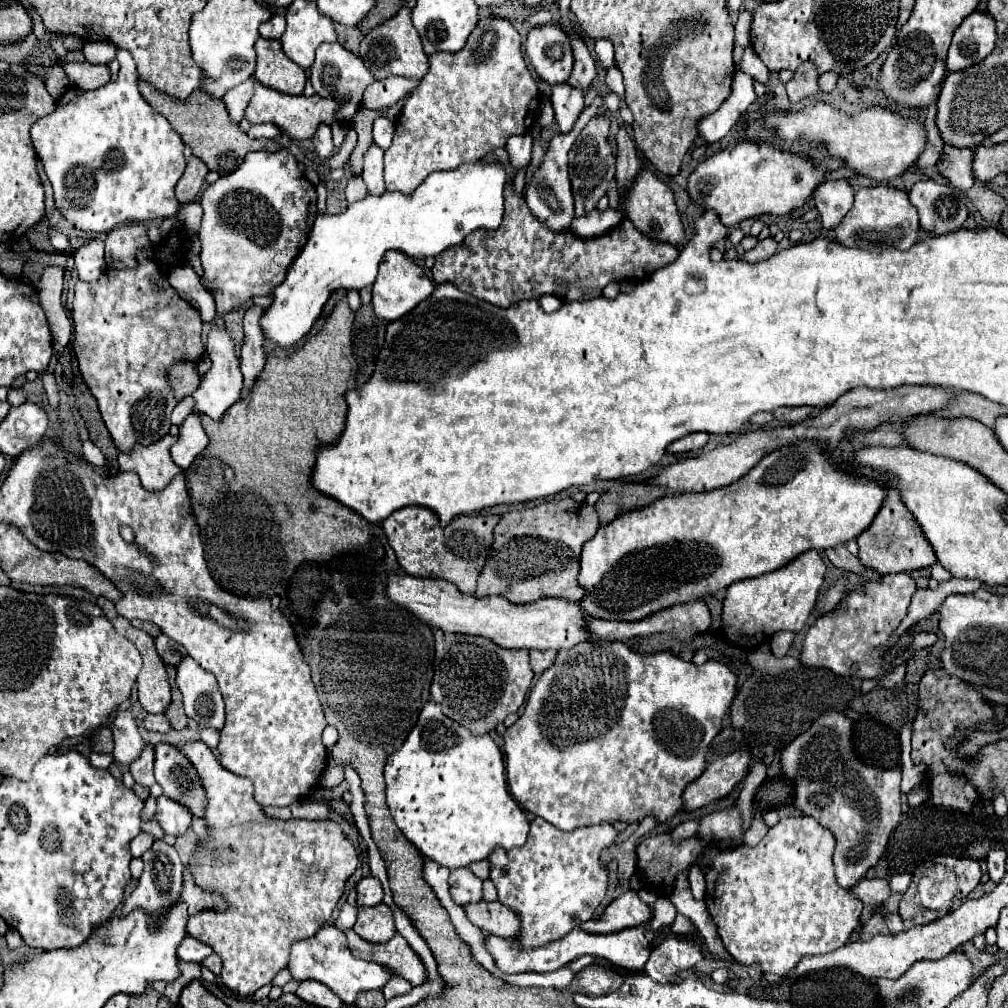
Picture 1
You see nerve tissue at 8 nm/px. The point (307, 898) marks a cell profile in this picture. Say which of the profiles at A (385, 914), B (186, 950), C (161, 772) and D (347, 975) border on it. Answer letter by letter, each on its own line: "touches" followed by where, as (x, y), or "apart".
A: apart
B: touches (202, 942)
C: touches (198, 776)
D: touches (302, 940)

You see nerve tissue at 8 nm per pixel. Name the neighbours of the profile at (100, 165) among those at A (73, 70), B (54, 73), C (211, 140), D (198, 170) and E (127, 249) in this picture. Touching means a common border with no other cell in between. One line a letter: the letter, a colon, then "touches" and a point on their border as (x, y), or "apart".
A: touches (90, 90)
B: touches (63, 92)
C: touches (159, 113)
D: touches (177, 182)
E: touches (124, 224)

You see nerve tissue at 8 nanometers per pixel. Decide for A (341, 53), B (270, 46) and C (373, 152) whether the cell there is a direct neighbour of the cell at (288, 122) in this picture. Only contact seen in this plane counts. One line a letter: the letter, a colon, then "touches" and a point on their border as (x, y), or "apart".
A: touches (331, 98)
B: touches (277, 90)
C: apart

